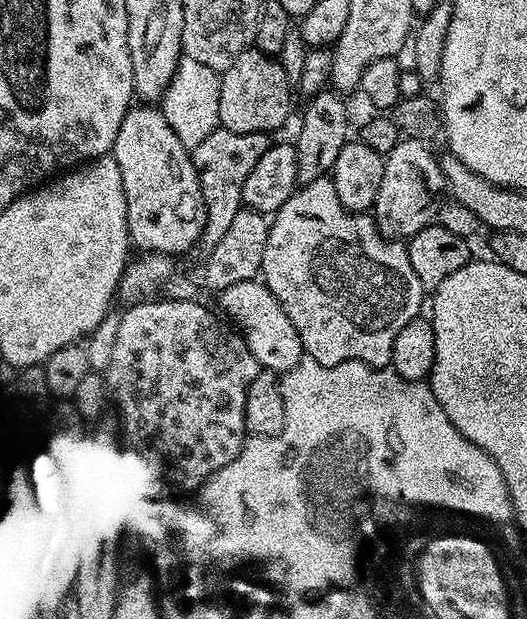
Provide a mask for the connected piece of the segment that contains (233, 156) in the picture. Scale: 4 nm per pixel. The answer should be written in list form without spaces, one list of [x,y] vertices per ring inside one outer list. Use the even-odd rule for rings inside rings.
[[[216,127],[201,145],[191,151],[191,160],[195,163],[195,172],[201,185],[203,200],[207,206],[207,226],[203,229],[202,242],[212,245],[221,240],[232,224],[233,217],[244,206],[243,186],[245,177],[249,177],[253,165],[261,161],[269,146],[268,136],[264,133],[233,133],[224,127]]]

